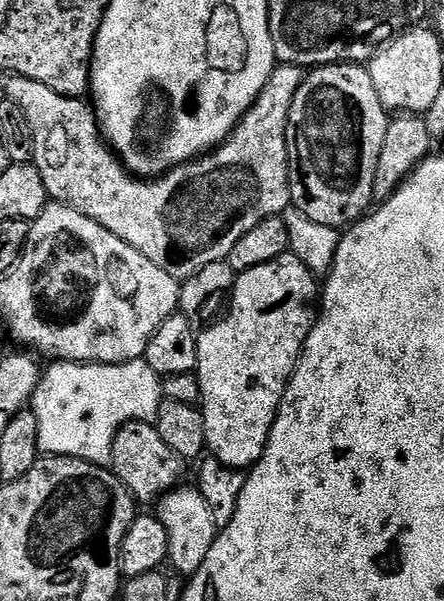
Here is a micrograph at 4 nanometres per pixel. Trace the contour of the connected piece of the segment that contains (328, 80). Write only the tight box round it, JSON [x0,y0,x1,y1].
[285,63,391,231]

